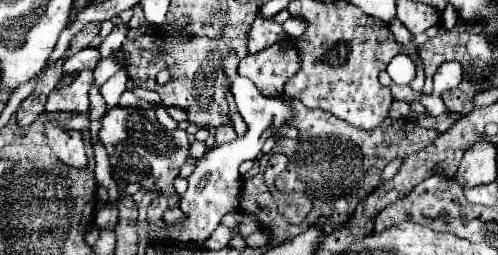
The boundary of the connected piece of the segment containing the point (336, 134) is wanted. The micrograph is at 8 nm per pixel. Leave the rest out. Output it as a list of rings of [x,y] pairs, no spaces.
[[[291,100],[291,104],[295,106],[295,118],[293,118],[291,126],[295,126],[299,130],[299,138],[297,140],[281,138],[277,142],[277,146],[273,148],[273,152],[281,152],[289,158],[285,176],[287,176],[291,194],[301,192],[313,202],[313,208],[307,216],[307,224],[311,224],[315,220],[315,216],[327,214],[331,226],[335,226],[335,228],[343,226],[355,214],[357,204],[363,202],[373,192],[373,188],[377,188],[381,184],[383,168],[391,160],[395,160],[395,158],[405,160],[409,154],[427,148],[429,142],[433,142],[435,136],[439,136],[437,130],[421,128],[409,118],[385,118],[385,122],[381,122],[375,130],[359,130],[357,126],[351,126],[349,122],[343,122],[343,120],[335,118],[333,114],[327,114],[323,110],[309,110],[299,100]]]

